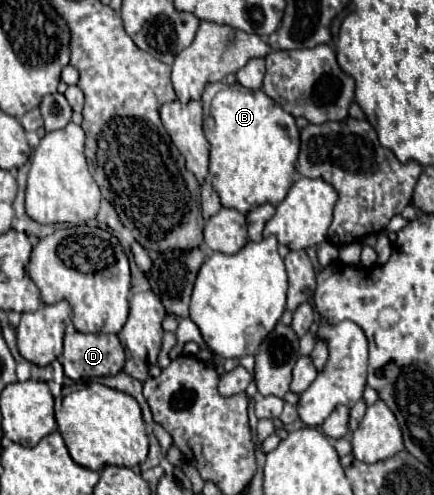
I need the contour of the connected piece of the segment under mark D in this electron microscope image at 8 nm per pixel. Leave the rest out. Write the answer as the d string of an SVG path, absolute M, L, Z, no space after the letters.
M70 329L64 337L60 363L72 381L116 375L124 367L124 347L116 335L84 335Z

